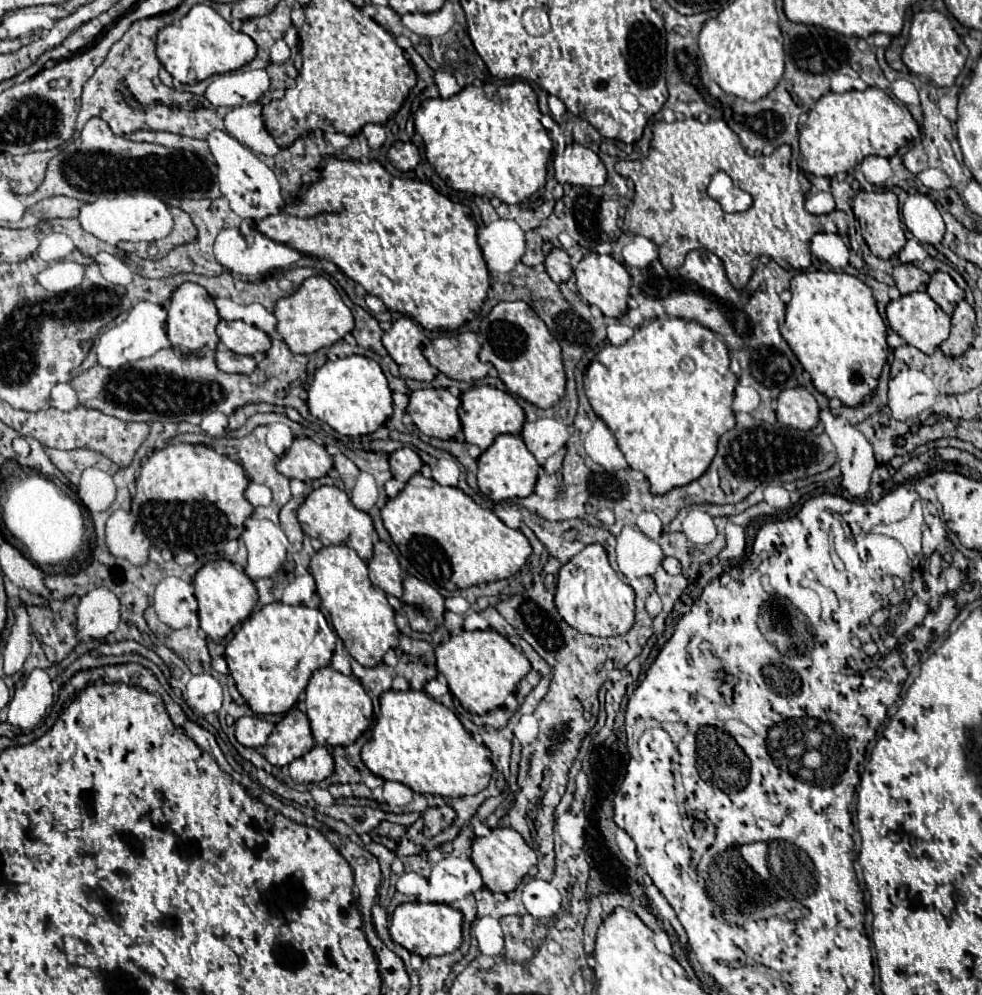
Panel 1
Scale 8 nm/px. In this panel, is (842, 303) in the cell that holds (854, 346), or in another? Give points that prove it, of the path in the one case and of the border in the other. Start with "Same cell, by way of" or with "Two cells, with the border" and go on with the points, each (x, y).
Same cell, by way of (849, 341)

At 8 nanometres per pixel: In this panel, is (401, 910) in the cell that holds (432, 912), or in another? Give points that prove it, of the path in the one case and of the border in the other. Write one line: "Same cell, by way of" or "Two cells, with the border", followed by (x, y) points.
Same cell, by way of (416, 912)

